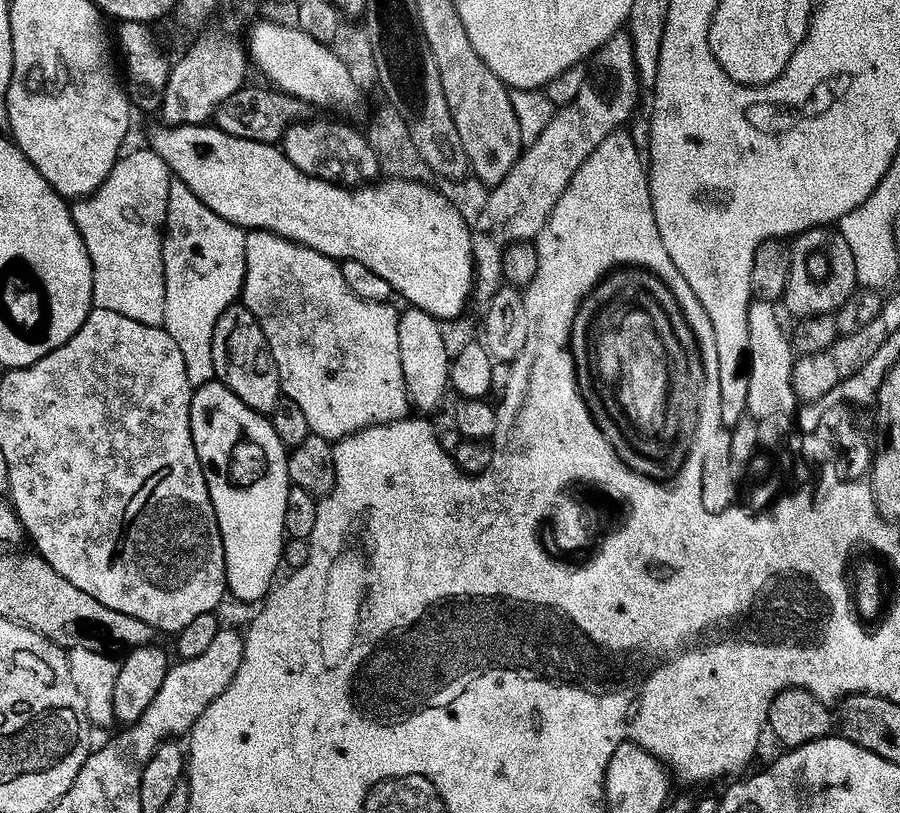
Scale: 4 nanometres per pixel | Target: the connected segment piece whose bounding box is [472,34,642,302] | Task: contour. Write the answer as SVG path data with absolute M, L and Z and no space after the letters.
M627 34L609 38L596 49L587 65L588 77L578 90L578 98L553 111L550 122L535 142L523 149L518 162L489 191L486 204L472 228L472 263L474 265L474 296L487 302L502 286L504 251L523 240L535 241L536 235L550 218L558 198L566 190L570 178L586 162L589 154L611 132L623 129L640 100L640 75L636 69L634 46Z

